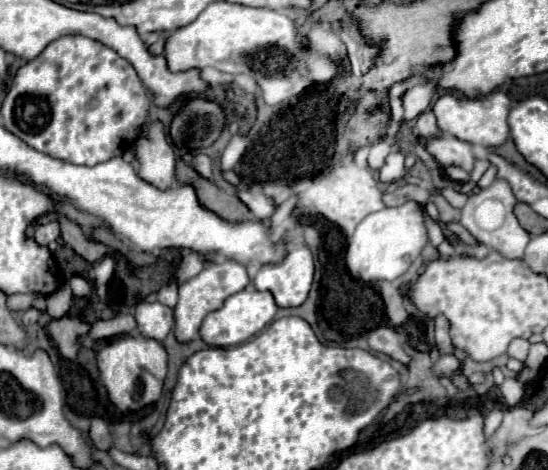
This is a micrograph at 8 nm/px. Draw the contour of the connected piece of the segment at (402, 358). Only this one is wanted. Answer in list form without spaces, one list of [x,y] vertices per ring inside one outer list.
[[[381,326],[377,330],[373,330],[367,338],[367,344],[373,352],[381,352],[391,356],[393,360],[401,362],[401,364],[409,364],[409,356],[405,354],[405,350],[401,350],[401,342],[399,342],[399,334],[389,328],[389,326]]]

